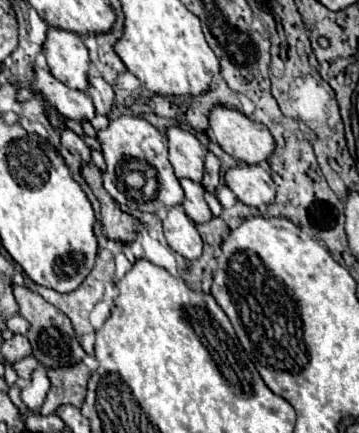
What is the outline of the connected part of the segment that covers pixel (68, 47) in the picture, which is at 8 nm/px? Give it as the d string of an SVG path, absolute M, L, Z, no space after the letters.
M50 26L46 32L44 54L54 78L58 78L68 88L88 88L88 48L76 32Z

